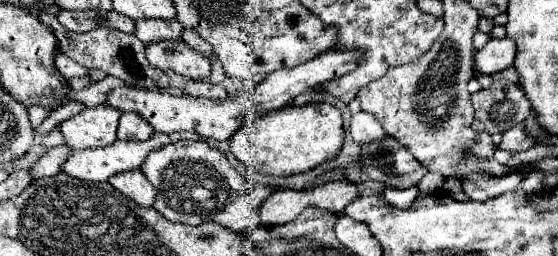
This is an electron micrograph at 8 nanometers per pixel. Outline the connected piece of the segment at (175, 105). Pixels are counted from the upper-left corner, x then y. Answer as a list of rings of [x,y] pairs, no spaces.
[[[330,48],[316,58],[290,68],[290,70],[276,70],[268,74],[256,88],[252,90],[240,90],[234,96],[228,96],[226,100],[210,100],[210,98],[194,98],[194,96],[170,96],[170,94],[158,94],[150,90],[136,90],[136,88],[118,88],[110,94],[106,100],[110,106],[122,110],[122,112],[138,112],[148,124],[162,134],[170,132],[196,132],[202,138],[214,138],[214,140],[228,140],[238,126],[242,124],[244,116],[254,116],[260,112],[282,108],[286,102],[294,100],[300,92],[304,92],[310,86],[324,84],[326,80],[336,80],[338,76],[344,76],[346,72],[352,72],[358,68],[358,60],[362,58],[360,52],[354,50],[340,50]]]

